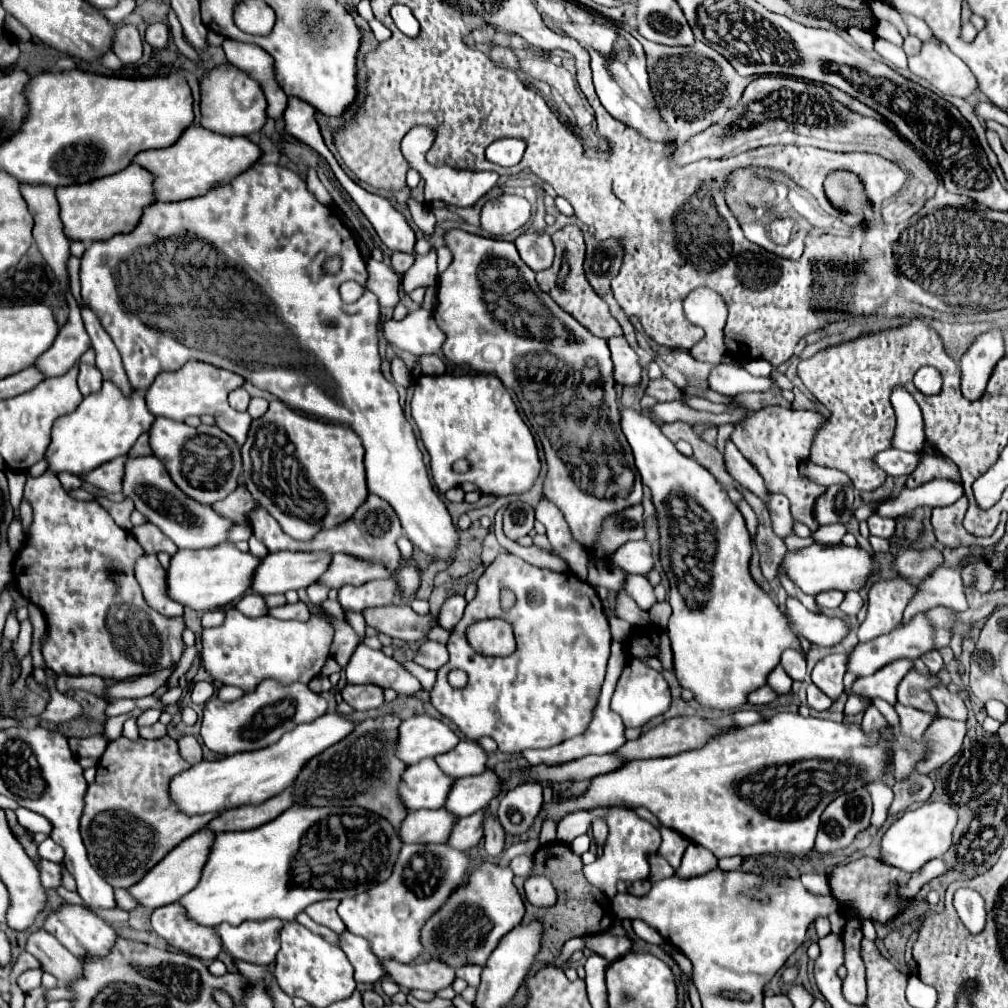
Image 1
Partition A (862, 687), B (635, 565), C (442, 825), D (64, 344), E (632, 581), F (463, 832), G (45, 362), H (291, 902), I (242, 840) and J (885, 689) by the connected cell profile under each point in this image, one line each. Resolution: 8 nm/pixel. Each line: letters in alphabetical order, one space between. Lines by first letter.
A J
B
C
D G
E
F
H I

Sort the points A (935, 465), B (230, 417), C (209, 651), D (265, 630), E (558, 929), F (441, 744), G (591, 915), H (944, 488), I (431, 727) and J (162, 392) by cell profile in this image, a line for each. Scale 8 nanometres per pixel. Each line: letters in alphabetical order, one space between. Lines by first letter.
A
B J
C D
E G
F I
H

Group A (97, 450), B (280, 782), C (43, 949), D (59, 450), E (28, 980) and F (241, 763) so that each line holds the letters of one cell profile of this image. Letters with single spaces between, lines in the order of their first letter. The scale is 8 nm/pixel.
A D
B F
C
E

